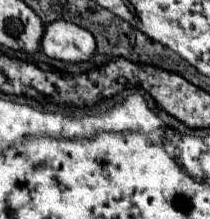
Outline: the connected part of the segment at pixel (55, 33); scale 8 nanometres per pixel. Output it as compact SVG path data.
M56 20L54 24L46 26L42 38L42 52L54 60L70 64L88 62L94 58L96 40L88 30L78 28L76 24Z

